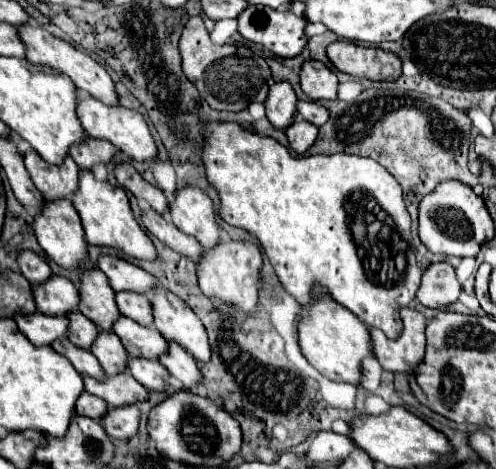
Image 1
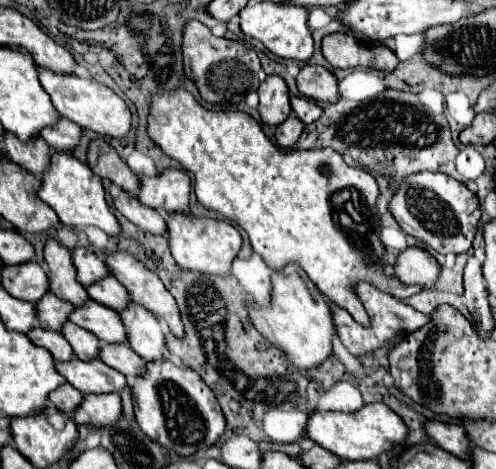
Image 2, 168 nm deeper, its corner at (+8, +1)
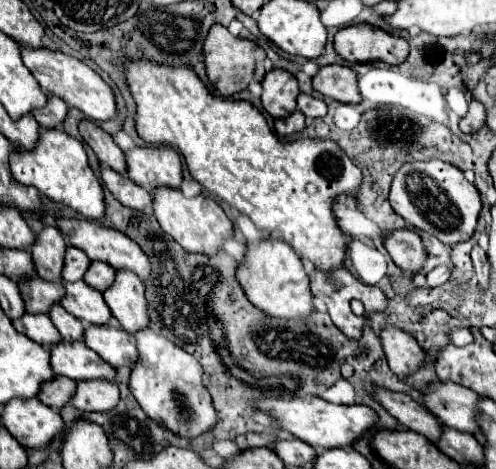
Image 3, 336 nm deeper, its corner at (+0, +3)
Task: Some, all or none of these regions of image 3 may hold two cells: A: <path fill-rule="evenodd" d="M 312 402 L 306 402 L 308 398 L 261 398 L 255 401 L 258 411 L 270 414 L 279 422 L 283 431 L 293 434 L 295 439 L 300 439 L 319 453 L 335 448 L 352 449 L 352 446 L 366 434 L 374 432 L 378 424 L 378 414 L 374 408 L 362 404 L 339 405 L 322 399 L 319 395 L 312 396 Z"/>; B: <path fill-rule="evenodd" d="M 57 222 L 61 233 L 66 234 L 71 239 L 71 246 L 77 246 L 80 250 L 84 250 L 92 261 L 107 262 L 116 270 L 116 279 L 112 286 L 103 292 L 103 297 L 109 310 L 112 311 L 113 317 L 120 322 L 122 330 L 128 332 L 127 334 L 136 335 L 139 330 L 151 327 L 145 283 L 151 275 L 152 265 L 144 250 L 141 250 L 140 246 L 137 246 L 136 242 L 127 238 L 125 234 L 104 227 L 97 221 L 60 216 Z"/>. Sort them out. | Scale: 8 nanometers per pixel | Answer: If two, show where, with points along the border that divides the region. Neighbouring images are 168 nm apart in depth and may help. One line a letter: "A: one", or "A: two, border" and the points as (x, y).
A: one
B: two, border (116, 270), (129, 269), (144, 283)

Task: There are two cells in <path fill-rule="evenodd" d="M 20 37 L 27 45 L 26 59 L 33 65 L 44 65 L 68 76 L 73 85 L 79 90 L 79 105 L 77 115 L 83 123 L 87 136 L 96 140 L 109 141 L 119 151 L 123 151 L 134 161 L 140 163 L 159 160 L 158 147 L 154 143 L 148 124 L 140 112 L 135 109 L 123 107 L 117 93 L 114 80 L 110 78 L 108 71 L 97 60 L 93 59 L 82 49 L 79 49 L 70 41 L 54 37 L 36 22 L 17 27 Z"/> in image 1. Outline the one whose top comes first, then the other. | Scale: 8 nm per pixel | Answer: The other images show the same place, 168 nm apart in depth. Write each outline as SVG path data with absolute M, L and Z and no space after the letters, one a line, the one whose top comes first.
M31 22L31 24L24 25L23 27L17 27L17 30L20 32L22 41L27 45L26 59L32 62L33 65L44 65L68 76L79 92L85 92L85 94L89 94L89 96L106 105L111 105L113 108L121 105L114 80L110 78L106 68L86 52L83 52L82 49L71 44L70 41L54 37L54 35L40 27L36 22Z
M79 92L79 105L77 108L77 115L83 123L84 131L87 136L95 138L96 140L109 141L119 151L123 151L134 161L140 163L159 160L158 147L154 143L148 124L140 112L135 109L129 109L119 105L113 108L111 105L106 105L94 97Z

